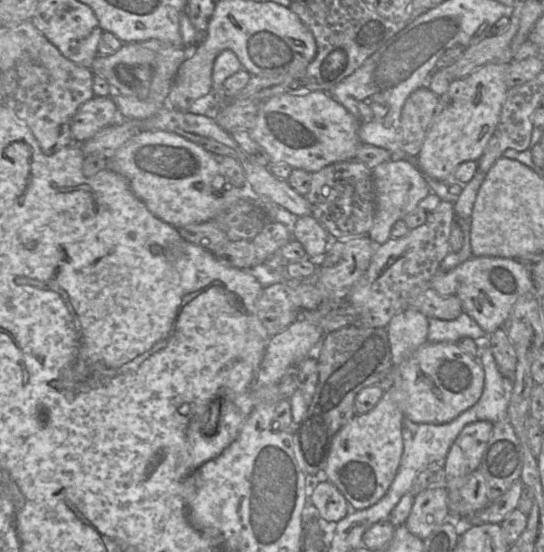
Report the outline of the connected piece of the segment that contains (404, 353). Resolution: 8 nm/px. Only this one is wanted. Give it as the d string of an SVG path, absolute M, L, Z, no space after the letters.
M405 309L390 319L387 325L391 356L394 366L408 359L427 342L429 319L414 309Z

